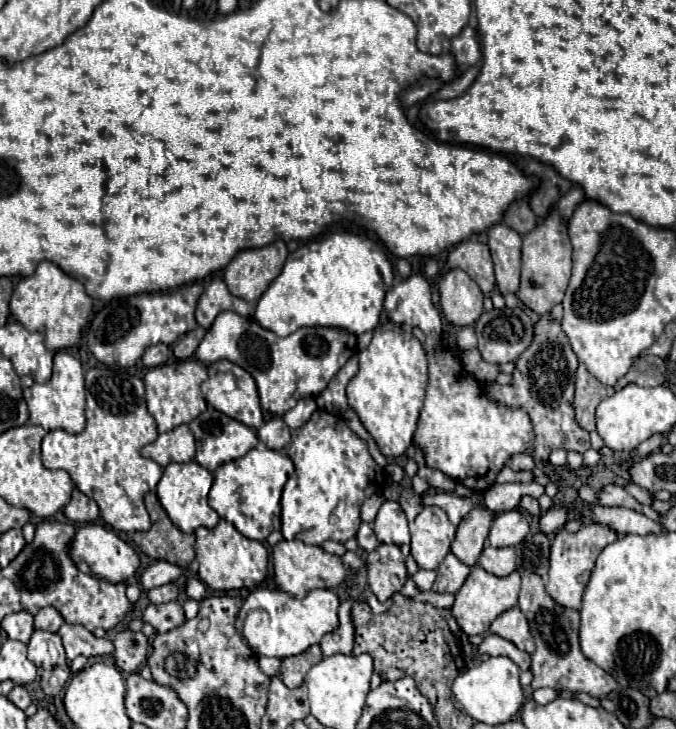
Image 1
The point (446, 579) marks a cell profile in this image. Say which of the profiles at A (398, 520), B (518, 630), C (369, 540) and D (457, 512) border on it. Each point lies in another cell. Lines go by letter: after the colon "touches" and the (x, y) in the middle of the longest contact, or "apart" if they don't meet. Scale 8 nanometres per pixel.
A: apart
B: apart
C: apart
D: apart

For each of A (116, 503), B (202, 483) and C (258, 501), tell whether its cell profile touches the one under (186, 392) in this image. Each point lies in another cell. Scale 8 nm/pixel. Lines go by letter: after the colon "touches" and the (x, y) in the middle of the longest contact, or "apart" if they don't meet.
A: touches (148, 407)
B: apart
C: apart

